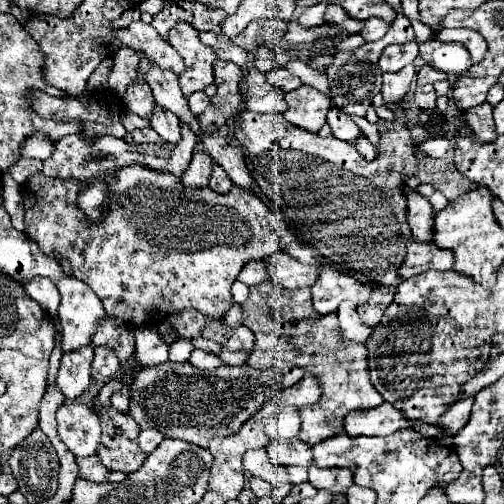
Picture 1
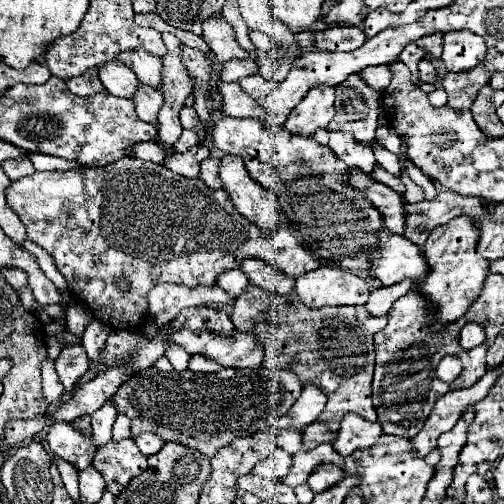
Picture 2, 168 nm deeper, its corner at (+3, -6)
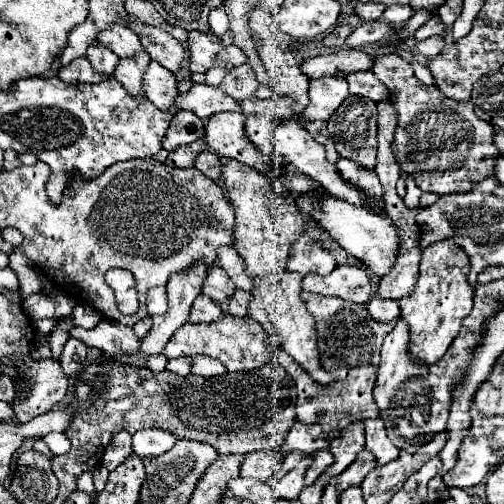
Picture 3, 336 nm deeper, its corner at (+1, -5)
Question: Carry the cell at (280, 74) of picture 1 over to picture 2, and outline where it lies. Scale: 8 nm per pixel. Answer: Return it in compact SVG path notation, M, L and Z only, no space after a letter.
M251 74L251 76L239 78L237 82L239 82L239 86L243 88L243 92L249 94L249 96L253 96L253 98L263 98L263 96L267 96L273 88L277 88L275 82L263 80L259 74Z

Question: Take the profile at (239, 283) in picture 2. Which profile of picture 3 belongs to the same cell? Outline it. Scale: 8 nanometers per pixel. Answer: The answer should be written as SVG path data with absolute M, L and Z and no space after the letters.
M213 267L213 269L207 271L207 279L205 279L205 285L203 285L203 293L207 297L211 297L213 301L223 303L225 299L229 299L235 293L235 289L237 287L229 279L227 271L221 271L221 267Z

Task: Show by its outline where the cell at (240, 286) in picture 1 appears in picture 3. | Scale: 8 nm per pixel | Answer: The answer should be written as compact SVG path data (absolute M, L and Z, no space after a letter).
M165 287L149 289L145 303L147 303L149 315L163 315L163 311L169 309L169 305L167 305L167 289Z

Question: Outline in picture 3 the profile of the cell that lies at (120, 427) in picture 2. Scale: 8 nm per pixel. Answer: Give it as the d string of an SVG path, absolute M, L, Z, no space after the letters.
M119 429L113 433L111 443L105 447L101 465L107 467L107 471L113 471L119 463L123 463L127 459L127 455L131 455L131 433L127 433L125 429Z

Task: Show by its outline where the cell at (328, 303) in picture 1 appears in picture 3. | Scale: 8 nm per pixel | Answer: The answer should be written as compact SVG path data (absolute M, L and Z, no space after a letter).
M339 265L327 277L309 273L303 277L303 291L333 295L353 303L367 303L371 299L371 281L365 267Z

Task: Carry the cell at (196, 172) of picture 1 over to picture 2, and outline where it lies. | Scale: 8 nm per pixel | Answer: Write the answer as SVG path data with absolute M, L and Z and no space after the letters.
M197 144L183 154L173 154L169 158L165 158L163 164L169 170L173 170L175 174L181 174L185 178L197 178L199 176L199 164L205 158L209 158L209 148L203 144Z

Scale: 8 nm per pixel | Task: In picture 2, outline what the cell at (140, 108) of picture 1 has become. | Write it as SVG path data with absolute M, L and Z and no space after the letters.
M111 60L109 64L101 64L99 78L103 86L113 94L113 96L123 96L123 98L133 98L137 90L137 76L125 64L119 60Z

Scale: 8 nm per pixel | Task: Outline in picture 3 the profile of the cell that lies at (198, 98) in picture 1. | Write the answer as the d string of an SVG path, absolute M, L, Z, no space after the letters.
M177 111L171 119L171 125L167 129L167 139L163 141L163 149L173 151L179 145L189 145L205 135L203 121L191 113L191 111Z

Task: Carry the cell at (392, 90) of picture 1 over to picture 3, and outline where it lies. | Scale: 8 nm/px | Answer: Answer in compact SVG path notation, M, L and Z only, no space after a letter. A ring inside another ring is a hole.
M383 53L375 57L373 63L373 73L387 85L389 89L389 99L397 111L397 131L395 131L395 139L393 139L393 149L395 149L395 157L399 159L399 167L401 171L405 171L405 149L421 149L421 157L417 157L417 171L413 173L413 179L417 183L417 187L421 191L433 191L437 195L445 195L445 193L461 193L461 191L471 191L473 185L477 185L483 179L495 179L495 163L499 159L499 151L495 147L495 127L491 127L489 123L483 123L481 119L475 117L473 113L473 105L471 103L455 103L451 99L441 99L441 91L437 87L427 87L425 83L421 83L415 75L413 69L407 61L403 61L397 53ZM421 163L427 163L431 169L425 171L425 167Z

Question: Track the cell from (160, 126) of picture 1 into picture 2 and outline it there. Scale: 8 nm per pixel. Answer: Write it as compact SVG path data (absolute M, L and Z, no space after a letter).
M137 84L137 96L133 98L135 102L135 112L141 120L149 124L159 124L157 122L157 112L163 106L163 96L159 88L149 88L149 84Z

